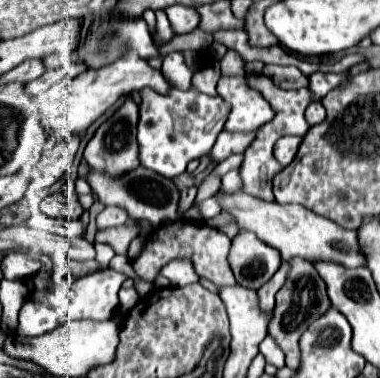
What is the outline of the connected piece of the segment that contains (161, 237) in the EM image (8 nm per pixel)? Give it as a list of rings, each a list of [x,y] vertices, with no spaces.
[[[183,219],[183,229],[181,229],[181,221],[179,223],[171,223],[171,227],[157,227],[147,243],[143,245],[143,249],[139,251],[139,255],[131,261],[133,269],[137,271],[139,277],[153,281],[159,273],[159,269],[169,263],[173,257],[189,257],[195,265],[195,271],[199,271],[199,275],[203,275],[205,279],[209,279],[215,285],[235,285],[235,277],[231,273],[231,267],[227,263],[227,253],[231,247],[231,239],[215,229],[215,227],[207,227],[207,223],[195,223],[195,221],[185,221]]]

